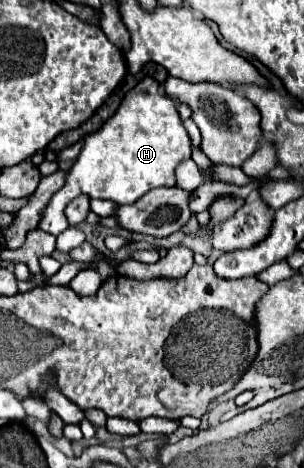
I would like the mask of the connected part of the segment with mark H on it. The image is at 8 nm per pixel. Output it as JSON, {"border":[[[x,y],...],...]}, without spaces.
{"border":[[[152,77],[140,81],[126,93],[118,111],[92,135],[84,137],[84,147],[68,171],[66,185],[52,195],[42,209],[38,229],[58,235],[62,231],[66,205],[86,193],[92,199],[112,199],[120,205],[134,203],[154,187],[176,185],[176,167],[190,159],[192,143],[174,107],[160,83]]]}

